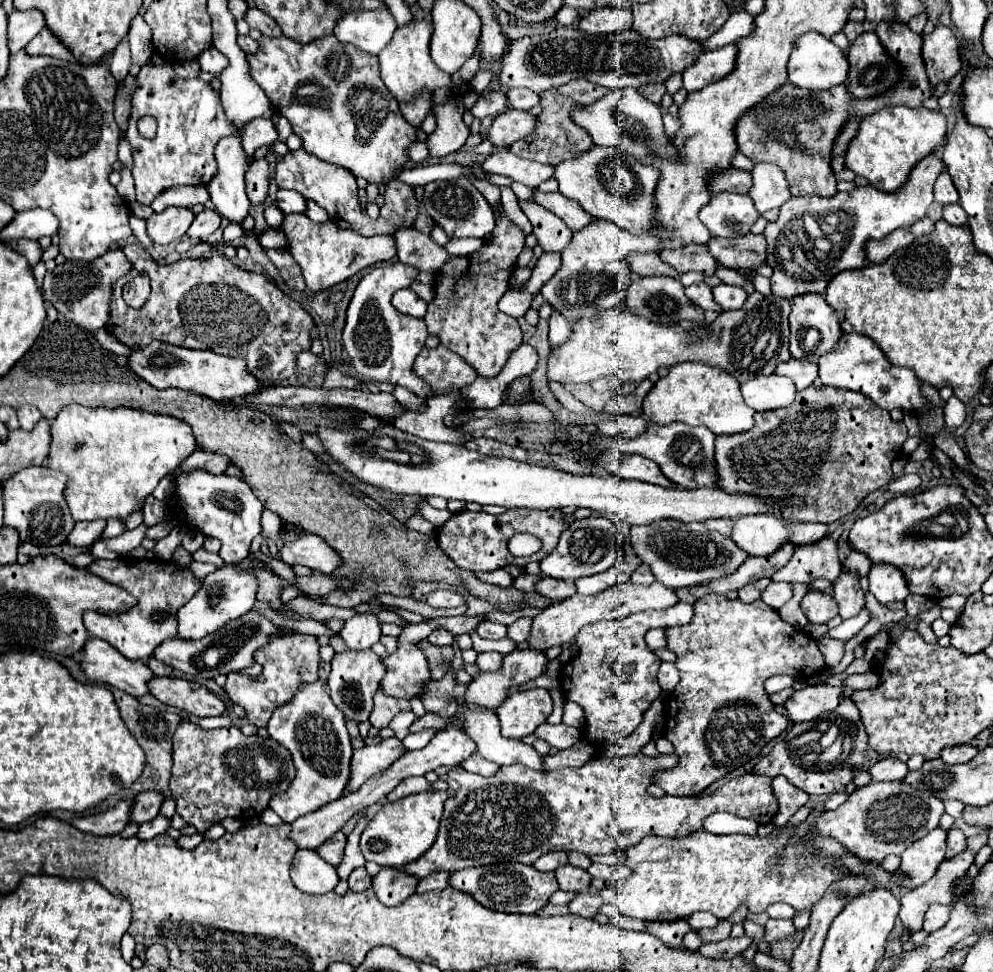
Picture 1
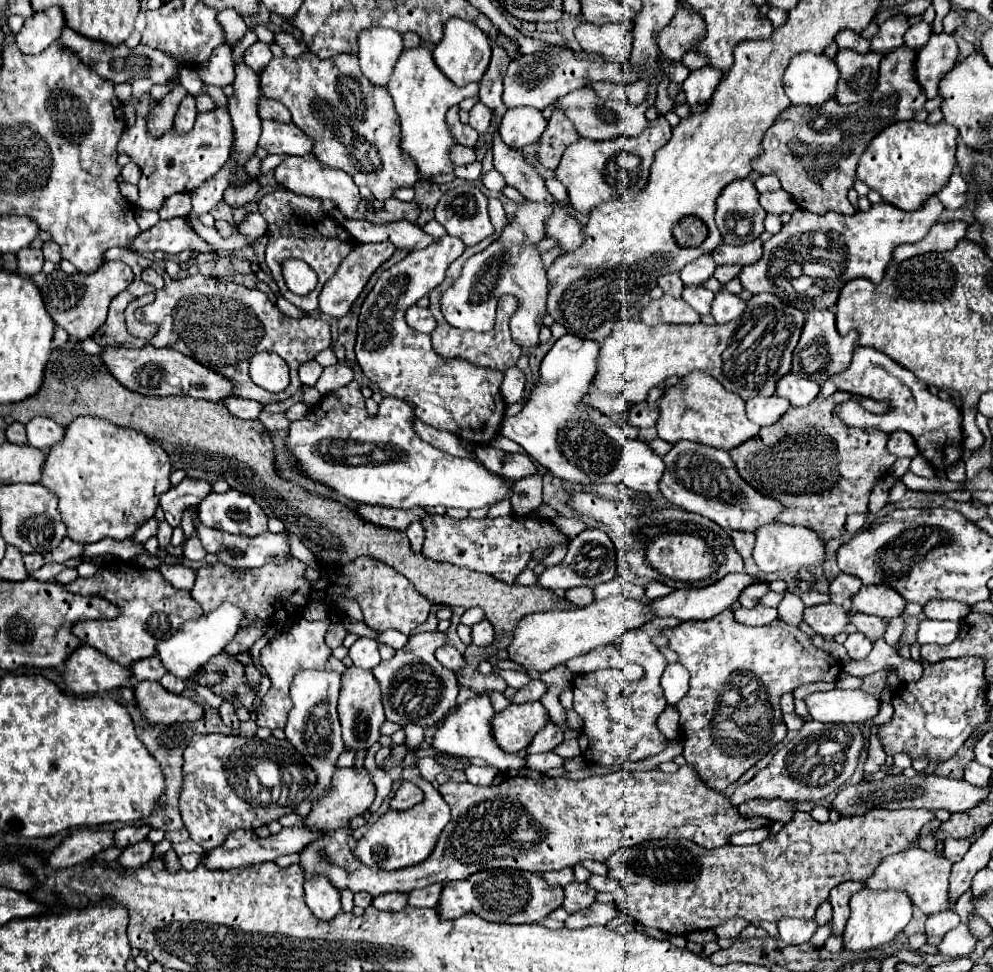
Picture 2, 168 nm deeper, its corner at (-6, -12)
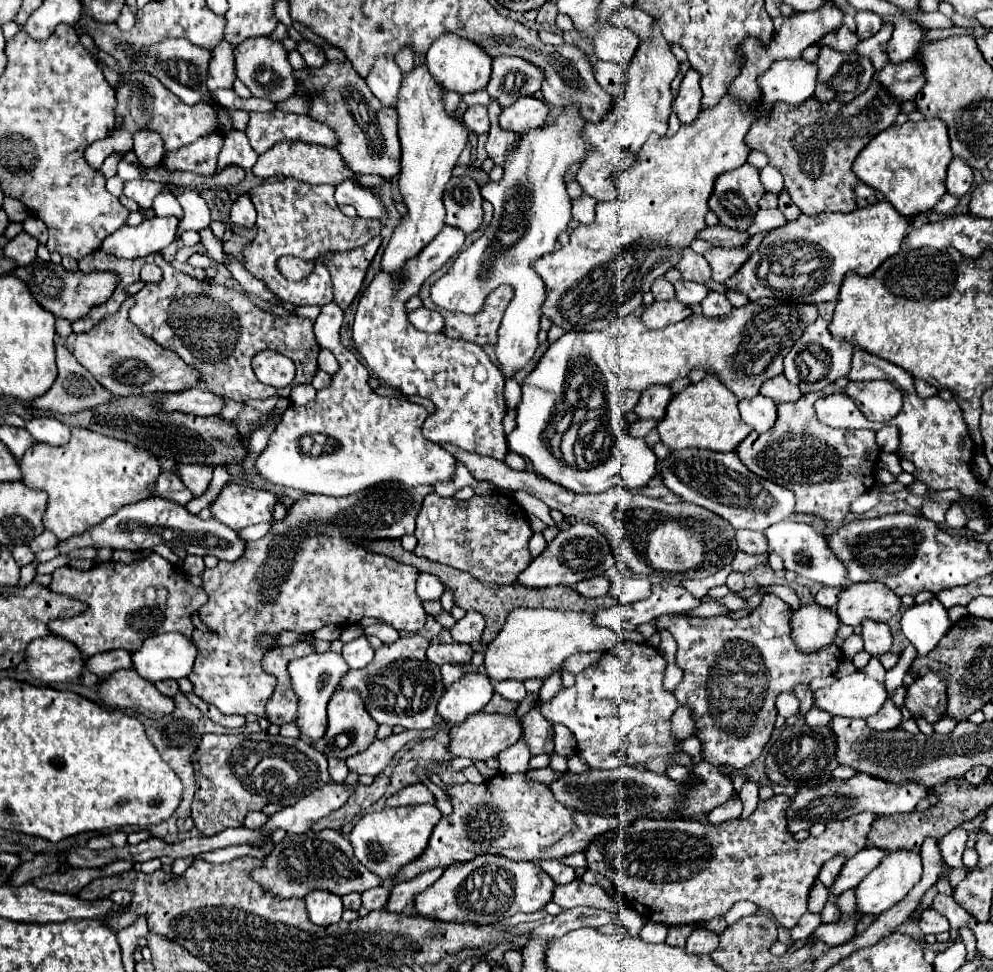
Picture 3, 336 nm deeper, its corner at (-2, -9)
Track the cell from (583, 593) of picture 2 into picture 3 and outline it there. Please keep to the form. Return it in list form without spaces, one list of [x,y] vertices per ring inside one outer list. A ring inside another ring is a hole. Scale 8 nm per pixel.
[[[599,576],[595,580],[583,580],[583,584],[575,584],[575,590],[585,596],[585,598],[597,598],[597,596],[607,596],[609,592],[607,576]]]

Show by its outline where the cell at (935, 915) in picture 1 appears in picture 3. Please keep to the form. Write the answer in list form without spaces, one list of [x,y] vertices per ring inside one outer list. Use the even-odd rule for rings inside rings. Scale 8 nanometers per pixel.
[[[925,908],[919,920],[919,926],[923,934],[939,934],[939,932],[949,930],[949,920],[943,914],[939,914],[937,910]]]

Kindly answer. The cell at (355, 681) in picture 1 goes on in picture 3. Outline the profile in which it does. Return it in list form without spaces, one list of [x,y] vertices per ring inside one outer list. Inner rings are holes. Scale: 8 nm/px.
[[[337,690],[327,706],[327,734],[319,744],[313,744],[325,756],[349,758],[363,752],[375,740],[377,724],[365,710],[361,694],[357,690]],[[337,734],[349,734],[351,744],[343,750],[335,746]]]

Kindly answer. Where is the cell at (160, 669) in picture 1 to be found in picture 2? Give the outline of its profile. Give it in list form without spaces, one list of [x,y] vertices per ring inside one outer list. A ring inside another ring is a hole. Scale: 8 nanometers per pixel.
[[[165,673],[163,675],[163,679],[159,681],[167,691],[171,691],[171,693],[181,693],[183,689],[185,689],[185,681],[183,679],[179,679],[179,677],[175,677],[175,675],[171,675],[171,673]]]

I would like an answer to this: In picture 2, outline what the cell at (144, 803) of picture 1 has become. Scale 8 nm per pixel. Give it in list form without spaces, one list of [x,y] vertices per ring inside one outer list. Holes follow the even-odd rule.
[[[125,825],[125,827],[121,827],[119,831],[115,831],[115,835],[113,835],[115,847],[125,849],[125,847],[129,847],[129,845],[133,845],[133,843],[139,843],[139,841],[143,841],[143,839],[147,837],[149,831],[151,831],[149,825],[141,825],[141,827]]]

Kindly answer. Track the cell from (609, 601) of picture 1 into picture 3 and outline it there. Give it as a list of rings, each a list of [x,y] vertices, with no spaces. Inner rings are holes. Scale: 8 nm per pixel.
[[[515,608],[497,640],[487,646],[485,670],[493,680],[525,680],[551,676],[569,656],[577,652],[599,650],[603,628],[593,624],[593,614],[573,610],[545,608]]]

